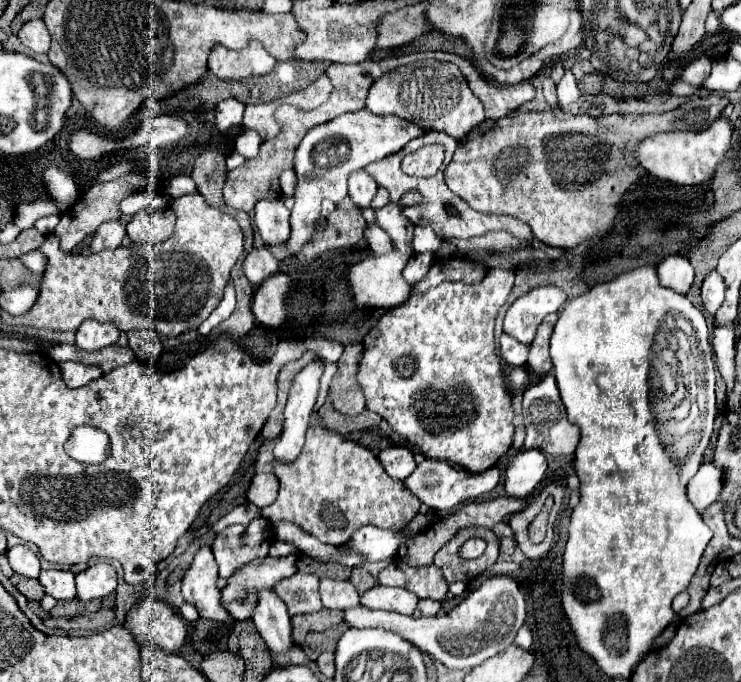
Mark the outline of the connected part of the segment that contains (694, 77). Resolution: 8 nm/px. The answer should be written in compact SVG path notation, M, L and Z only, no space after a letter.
M702 56L702 58L696 58L694 62L690 62L682 74L680 74L680 80L682 82L688 82L692 86L700 86L708 76L710 76L710 70L712 70L712 62Z

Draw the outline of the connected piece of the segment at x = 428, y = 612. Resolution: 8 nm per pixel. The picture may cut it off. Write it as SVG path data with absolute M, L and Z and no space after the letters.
M422 598L418 602L418 608L414 612L414 616L434 616L440 612L440 602L432 600L432 598Z

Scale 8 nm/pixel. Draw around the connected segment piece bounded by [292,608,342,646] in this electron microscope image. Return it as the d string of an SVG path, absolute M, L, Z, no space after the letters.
M322 608L316 614L302 614L302 616L292 616L292 642L300 646L306 638L308 632L322 632L330 626L336 626L342 622L342 612L338 610L328 610Z

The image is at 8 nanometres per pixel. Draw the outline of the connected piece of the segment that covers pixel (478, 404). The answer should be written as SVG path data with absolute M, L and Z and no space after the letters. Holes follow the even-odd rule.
M490 270L482 282L470 284L470 286L460 284L460 282L442 282L436 288L430 288L424 294L410 294L410 298L404 304L400 304L396 308L390 308L364 338L364 354L362 354L362 360L358 364L356 382L358 382L358 386L362 388L364 396L366 396L366 408L370 412L380 414L384 420L388 420L392 430L398 432L400 436L404 436L410 444L414 444L414 448L418 452L422 452L426 458L438 458L438 460L458 464L466 472L484 472L484 470L490 470L512 446L512 436L514 436L512 394L508 392L508 378L506 378L506 372L504 372L504 366L502 366L500 358L496 356L496 346L494 346L494 320L498 316L500 306L506 304L506 298L508 298L508 294L512 290L512 284L514 284L514 272L508 272L508 270ZM464 392L472 398L472 408L474 408L472 418L470 418L468 412L460 414L458 408L454 408L458 398Z

